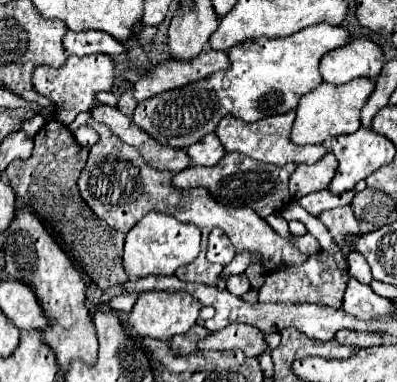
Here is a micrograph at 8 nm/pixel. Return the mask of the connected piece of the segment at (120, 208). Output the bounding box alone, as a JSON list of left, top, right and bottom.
[69,111,305,285]

